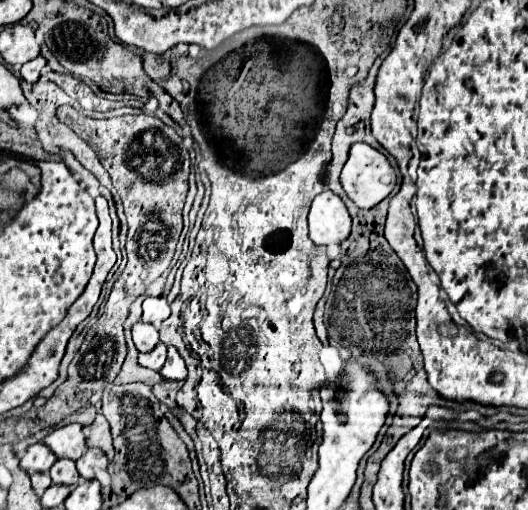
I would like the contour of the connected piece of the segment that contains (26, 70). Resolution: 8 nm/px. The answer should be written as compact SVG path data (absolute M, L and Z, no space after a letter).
M38 56L38 58L34 58L34 60L30 60L30 62L26 62L24 66L22 66L22 78L26 80L26 82L30 82L30 84L34 84L38 78L40 78L40 72L42 72L42 68L46 66L46 60L42 58L42 56Z

